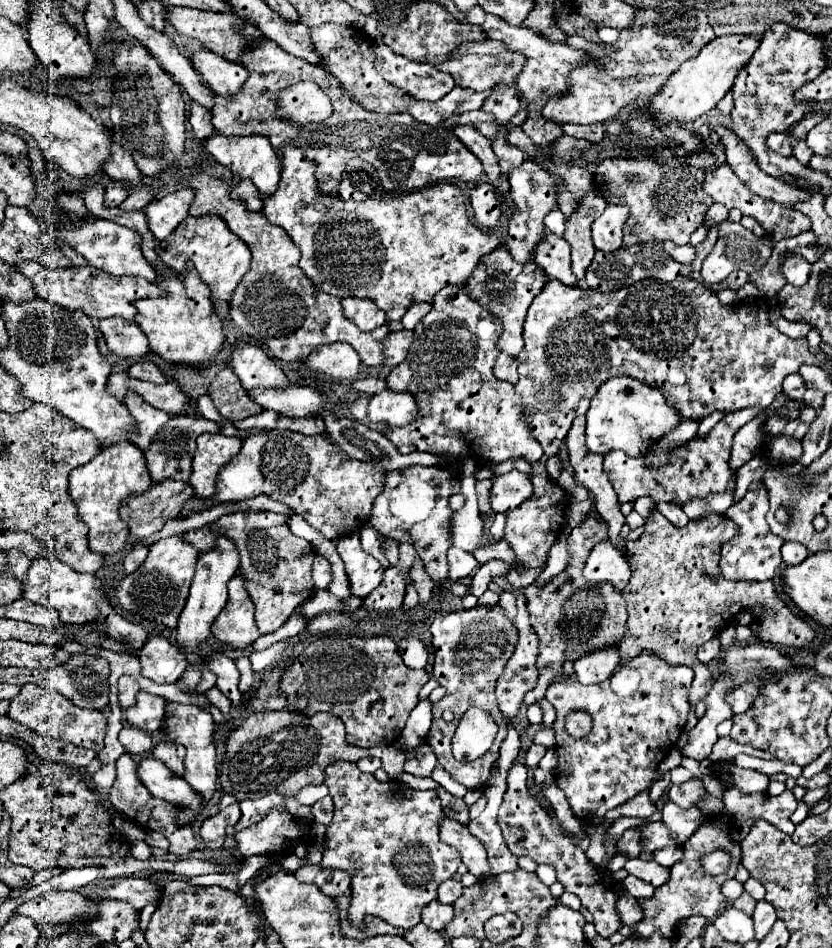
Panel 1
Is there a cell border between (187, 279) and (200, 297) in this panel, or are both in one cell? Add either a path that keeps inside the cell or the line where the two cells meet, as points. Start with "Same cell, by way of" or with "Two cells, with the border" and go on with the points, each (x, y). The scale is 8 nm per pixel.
Same cell, by way of (193, 288)

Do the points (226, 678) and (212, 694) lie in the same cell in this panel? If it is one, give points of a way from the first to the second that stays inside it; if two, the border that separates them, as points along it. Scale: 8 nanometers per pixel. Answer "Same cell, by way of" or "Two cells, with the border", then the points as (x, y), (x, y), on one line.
Two cells, with the border (216, 686), (221, 690), (221, 693), (224, 693), (231, 700), (233, 711)

